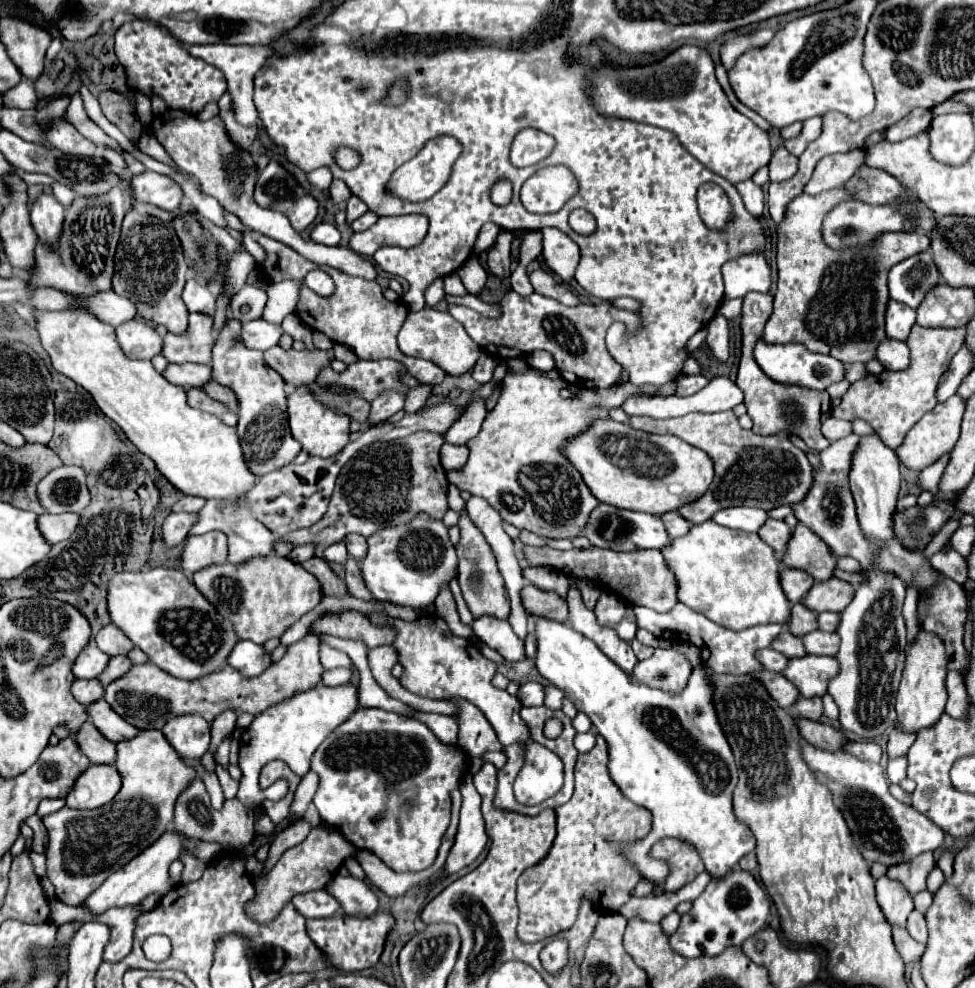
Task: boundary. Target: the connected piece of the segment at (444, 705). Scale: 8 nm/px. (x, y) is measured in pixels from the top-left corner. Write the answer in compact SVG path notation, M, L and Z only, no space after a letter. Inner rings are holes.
M380 646L380 648L372 648L368 652L368 664L370 670L374 674L374 680L396 700L422 710L422 712L438 712L438 714L452 714L454 716L454 704L450 706L448 702L438 702L438 700L428 700L422 696L416 696L412 692L408 692L398 678L392 676L392 668L398 664L398 656L396 650L392 646Z

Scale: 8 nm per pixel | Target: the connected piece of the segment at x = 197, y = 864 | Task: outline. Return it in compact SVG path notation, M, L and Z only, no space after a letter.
M180 850L180 858L178 860L184 864L180 882L194 882L194 880L198 880L198 876L204 874L204 868L208 866L206 862L198 860L190 850Z

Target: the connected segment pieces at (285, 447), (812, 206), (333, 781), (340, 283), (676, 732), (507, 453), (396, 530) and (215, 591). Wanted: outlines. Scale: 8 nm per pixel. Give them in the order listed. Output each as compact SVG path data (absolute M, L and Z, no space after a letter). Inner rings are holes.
M228 322L218 332L212 350L212 378L232 388L240 402L236 432L248 470L252 470L252 474L268 474L276 468L282 468L284 464L290 464L302 448L300 442L288 432L286 392L282 378L272 368L268 368L268 364L264 364L260 350L244 348L244 344L236 340L238 334L240 330L228 332Z
M846 184L820 192L816 196L800 194L788 206L788 214L784 224L778 224L778 290L774 296L774 312L764 328L766 344L788 344L798 342L804 344L810 352L828 354L840 362L870 362L876 358L876 344L884 340L884 312L890 300L888 296L888 268L914 256L916 252L924 252L924 246L930 244L930 236L920 234L916 230L908 232L884 232L884 236L876 236L872 244L856 246L856 248L828 248L822 240L822 220L836 204L852 200L848 196Z
M358 708L346 722L342 722L336 730L332 730L332 734L318 746L318 750L312 756L312 772L318 774L320 784L314 796L314 806L320 812L320 818L328 824L332 824L346 840L350 840L356 848L360 850L368 850L374 852L380 860L384 860L384 864L396 872L406 872L406 870L424 870L428 868L428 864L432 864L436 860L436 852L440 848L440 840L450 824L450 792L458 788L460 776L468 770L468 756L462 748L458 746L446 746L442 744L424 724L420 724L418 720L406 720L398 714L380 710L380 708Z
M326 268L326 272L332 276L336 290L330 298L322 298L308 288L302 290L296 314L302 318L304 324L308 324L312 330L324 332L332 342L340 342L348 346L360 360L394 358L402 362L408 368L408 374L412 374L420 384L438 386L446 378L446 372L434 362L410 358L398 350L396 334L402 328L408 314L408 308L402 302L388 302L382 294L382 288L376 282L350 276L336 268Z
M534 616L534 634L536 634L536 668L538 672L556 688L566 692L566 698L584 714L590 716L594 728L600 736L606 738L610 748L610 778L618 784L620 792L652 812L652 830L644 840L638 840L624 848L628 860L638 866L640 874L646 880L652 880L656 896L663 893L661 884L669 873L666 863L650 857L652 846L659 838L674 837L688 840L696 846L698 854L704 860L706 870L712 876L724 876L738 864L738 860L756 848L756 838L746 824L740 824L732 810L732 790L738 782L738 772L730 744L718 724L716 710L712 706L712 686L704 666L696 666L688 680L688 686L682 694L672 696L668 692L648 688L646 684L630 682L628 674L620 670L612 660L600 652L600 648L566 624Z
M538 370L506 376L502 396L488 412L480 434L466 442L470 450L466 466L448 472L448 480L460 490L486 498L504 522L520 530L544 538L572 540L584 532L592 508L600 502L588 492L580 472L562 454L564 444L588 430L596 420L610 420L610 410L620 408L628 396L672 396L676 394L676 382L662 386L634 386L626 382L604 390L582 388L570 398L560 396L562 388L566 388L562 378L550 380Z
M420 512L408 524L380 528L368 536L368 554L360 560L360 568L374 598L422 610L434 604L442 586L456 576L458 558L444 522Z
M280 556L254 558L242 566L234 566L230 562L208 566L194 574L194 584L224 618L232 620L240 640L252 640L256 644L280 638L322 598L320 582L300 564Z

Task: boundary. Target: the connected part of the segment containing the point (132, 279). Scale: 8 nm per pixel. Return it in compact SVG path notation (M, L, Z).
M130 208L124 216L122 234L114 258L114 292L132 300L142 318L154 324L164 324L172 334L182 334L188 326L188 310L182 302L188 260L170 222L140 214Z

